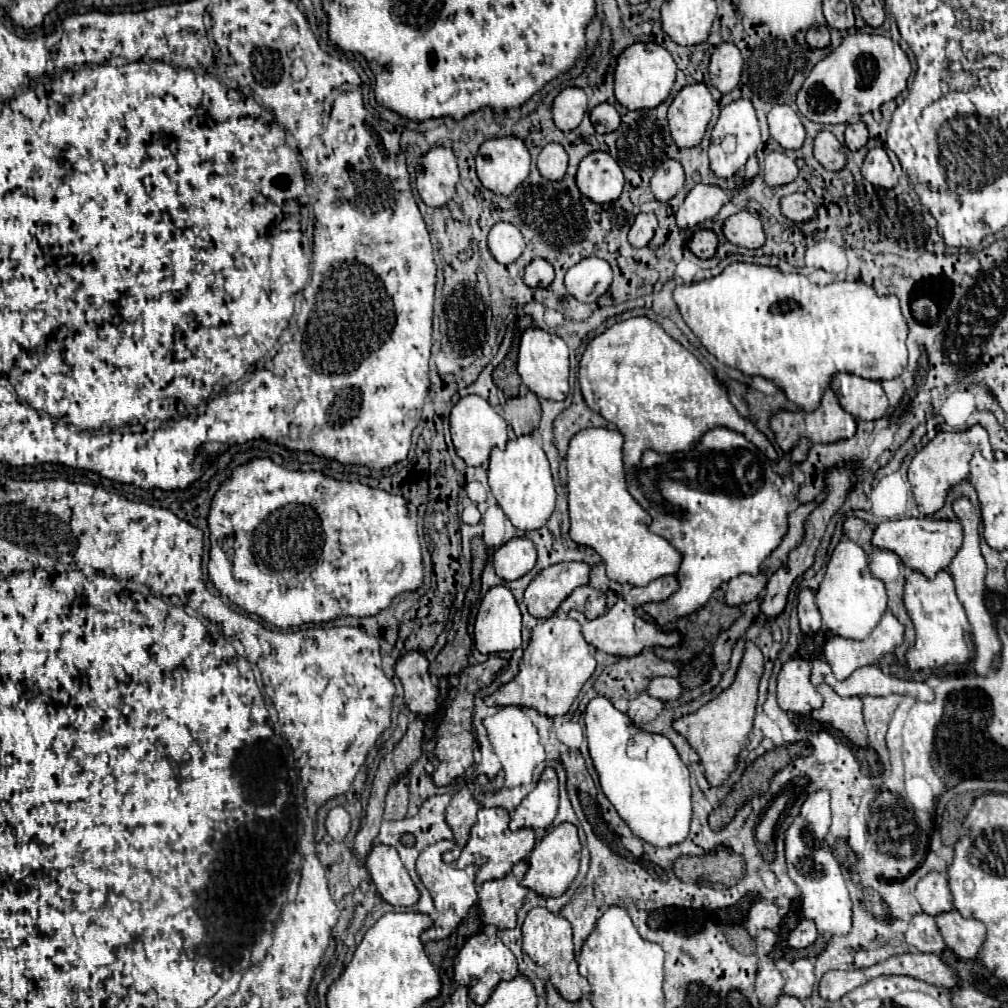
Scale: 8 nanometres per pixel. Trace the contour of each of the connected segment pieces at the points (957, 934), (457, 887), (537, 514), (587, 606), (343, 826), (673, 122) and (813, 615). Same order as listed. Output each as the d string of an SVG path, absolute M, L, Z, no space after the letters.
M958 910L946 912L936 916L938 928L942 930L942 936L946 938L948 948L962 960L976 960L984 938L986 938L986 926L978 920L964 918Z
M441 840L428 846L416 862L416 870L420 880L424 882L424 886L430 890L434 906L436 906L436 918L434 918L434 926L446 928L446 930L456 930L456 926L462 922L462 918L468 914L468 910L478 902L478 894L476 894L476 886L474 886L474 878L478 872L478 866L466 866L466 868L456 868L450 866L442 860L442 854L455 846L452 840Z
M536 436L514 438L504 450L494 448L490 454L488 484L498 506L504 510L508 520L522 532L542 528L554 512L556 488L550 474L548 458Z
M592 586L576 588L556 610L556 614L548 620L540 620L538 626L532 630L532 638L528 648L524 650L520 672L512 682L502 686L498 692L486 698L488 706L524 706L536 708L540 714L546 716L562 716L574 704L578 692L582 690L584 682L592 676L596 668L596 660L592 656L592 646L586 644L582 636L582 626L578 620L570 618L570 612L578 610L588 620L594 620L606 612L606 594Z
M336 806L330 810L326 818L326 830L336 842L342 842L346 838L346 834L350 832L350 816L342 806Z
M692 84L680 90L668 108L670 134L678 148L694 148L712 120L712 96L704 84Z
M804 588L798 594L798 618L800 618L800 628L804 634L816 634L822 626L820 612L814 602L814 592L808 588Z

